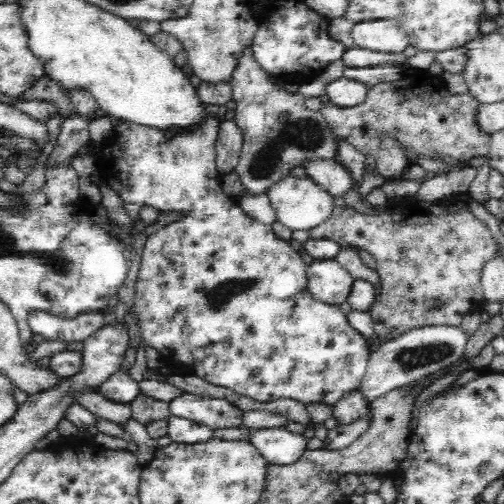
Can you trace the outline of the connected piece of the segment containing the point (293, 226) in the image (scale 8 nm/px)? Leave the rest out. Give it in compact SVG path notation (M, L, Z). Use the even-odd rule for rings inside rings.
M289 176L280 179L274 186L270 187L267 195L276 211L277 221L282 222L290 230L310 230L310 228L322 224L332 216L332 209L335 207L332 195L308 177Z

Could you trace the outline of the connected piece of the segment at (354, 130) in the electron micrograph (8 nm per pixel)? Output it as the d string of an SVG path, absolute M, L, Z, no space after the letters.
M412 74L402 76L398 80L390 82L380 82L369 88L366 100L358 106L348 108L336 106L332 103L326 103L319 110L323 117L328 121L333 135L339 139L346 139L356 150L364 156L372 155L377 159L380 143L384 137L392 137L394 141L400 143L404 157L408 165L418 163L420 155L434 160L445 162L452 159L456 162L468 162L476 156L485 156L490 146L490 135L482 133L476 125L476 108L479 102L469 93L452 94L448 90L442 76L431 76L428 74Z

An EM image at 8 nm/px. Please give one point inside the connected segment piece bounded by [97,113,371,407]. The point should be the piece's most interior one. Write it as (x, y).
(220, 295)

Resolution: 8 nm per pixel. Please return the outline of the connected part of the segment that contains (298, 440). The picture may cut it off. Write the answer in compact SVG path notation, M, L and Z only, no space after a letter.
M284 427L251 430L250 438L250 442L270 465L294 464L307 451L304 437L294 434Z

